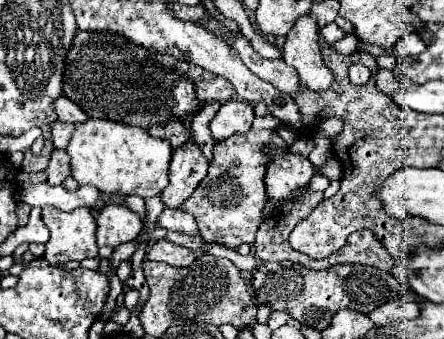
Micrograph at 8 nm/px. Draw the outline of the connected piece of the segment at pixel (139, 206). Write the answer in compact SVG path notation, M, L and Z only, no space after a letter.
M113 194L113 198L117 202L121 202L121 204L125 204L127 208L131 208L133 212L137 212L141 216L141 220L143 220L143 216L145 216L145 202L143 202L143 198L139 198L139 196L119 196L119 194Z

